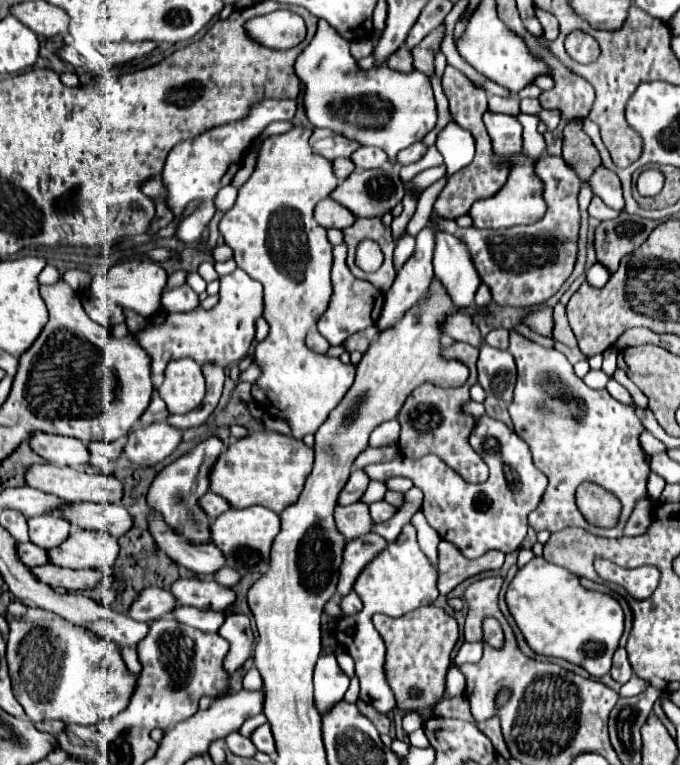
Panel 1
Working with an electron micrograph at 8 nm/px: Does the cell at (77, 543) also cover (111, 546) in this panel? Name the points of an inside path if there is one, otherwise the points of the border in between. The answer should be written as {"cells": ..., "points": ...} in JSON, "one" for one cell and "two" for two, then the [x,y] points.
{"cells":"one","points":[[94,549]]}

